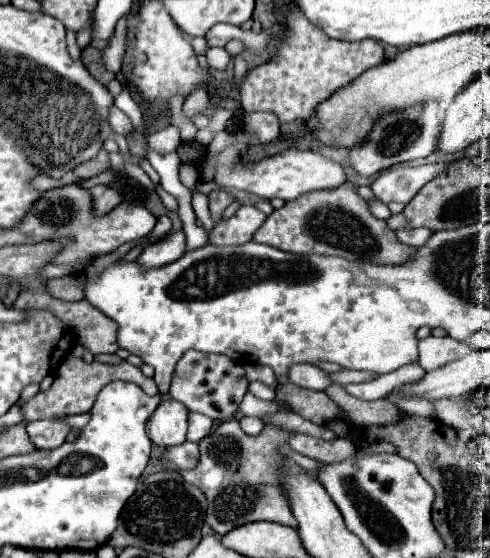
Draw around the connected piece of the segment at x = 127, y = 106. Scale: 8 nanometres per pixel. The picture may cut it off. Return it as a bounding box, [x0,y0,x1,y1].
[114,87,144,135]

